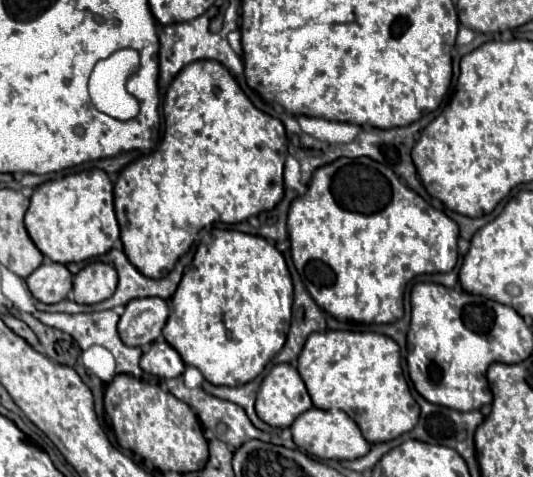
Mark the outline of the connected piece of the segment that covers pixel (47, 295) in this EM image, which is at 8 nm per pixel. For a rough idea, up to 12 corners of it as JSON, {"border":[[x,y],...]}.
{"border":[[41,264],[27,280],[43,304],[67,298],[73,276],[63,264]]}

